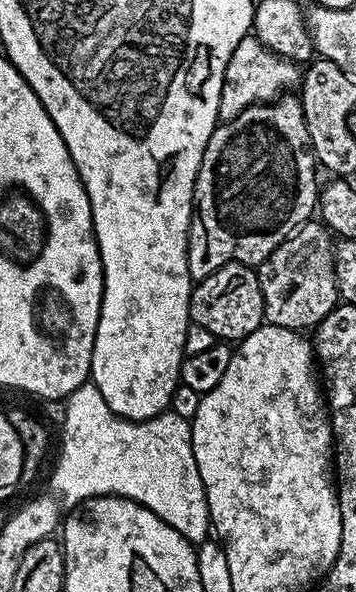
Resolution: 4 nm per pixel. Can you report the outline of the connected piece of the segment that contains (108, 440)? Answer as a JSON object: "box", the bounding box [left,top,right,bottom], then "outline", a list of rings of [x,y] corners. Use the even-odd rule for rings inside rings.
{"box":[52,380,210,544],"outline":[[[87,380],[64,399],[61,455],[53,470],[52,493],[66,507],[76,508],[88,498],[113,494],[141,502],[188,542],[200,544],[210,537],[209,505],[193,451],[193,427],[181,414],[156,414],[145,422],[119,417]]]}

